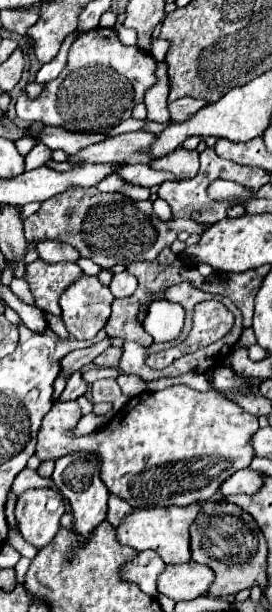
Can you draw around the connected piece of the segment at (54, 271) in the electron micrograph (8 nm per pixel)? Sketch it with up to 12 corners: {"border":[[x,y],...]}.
{"border":[[30,263],[26,281],[36,307],[58,315],[66,283],[78,279],[76,263]]}

